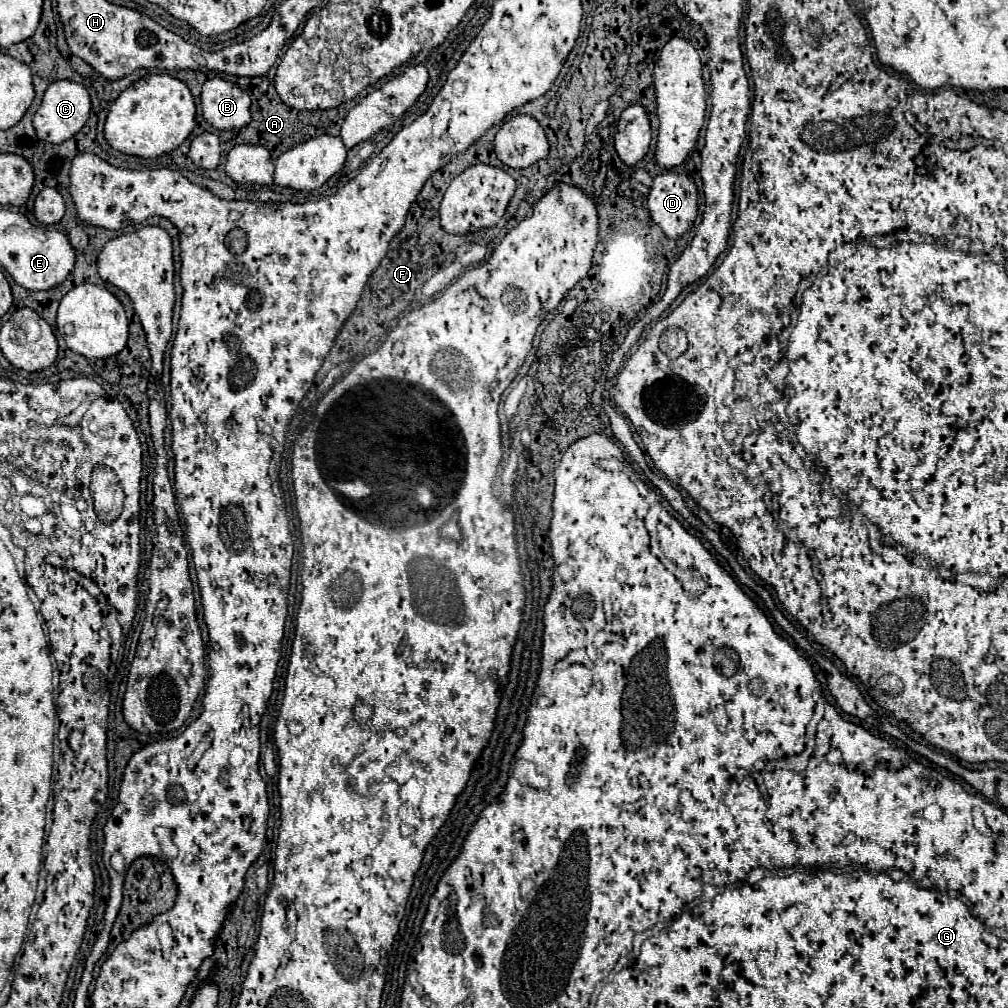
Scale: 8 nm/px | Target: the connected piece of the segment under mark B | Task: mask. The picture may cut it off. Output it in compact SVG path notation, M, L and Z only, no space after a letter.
M209 78L201 90L201 108L205 122L217 130L243 128L251 120L251 98L237 84L223 78Z

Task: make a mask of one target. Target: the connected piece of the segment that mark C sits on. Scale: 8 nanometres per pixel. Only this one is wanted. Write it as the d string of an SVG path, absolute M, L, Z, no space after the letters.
M59 80L59 82L53 82L45 90L43 102L33 116L33 128L41 140L49 144L61 144L73 138L85 126L89 118L89 110L91 110L91 100L89 100L89 92L85 90L85 86L71 82L71 80Z

